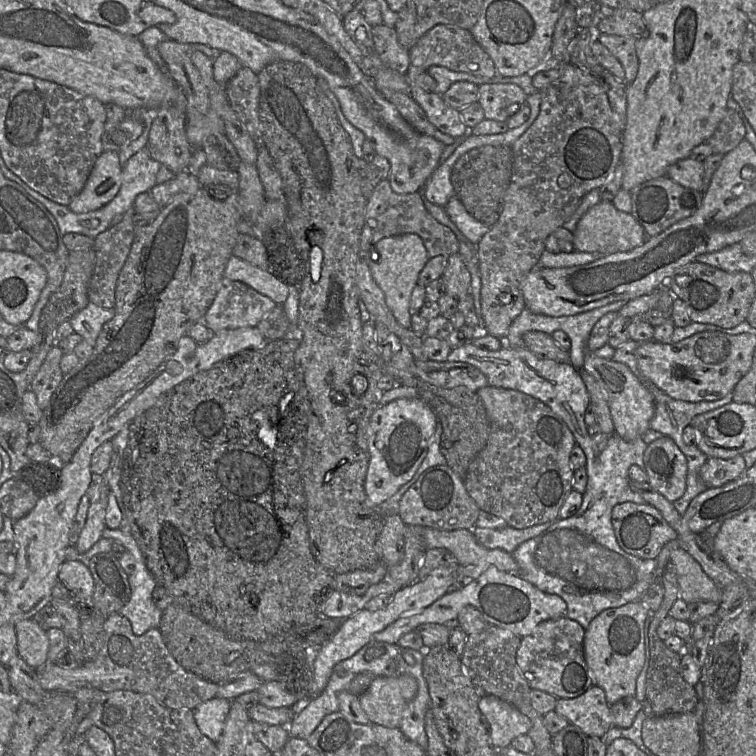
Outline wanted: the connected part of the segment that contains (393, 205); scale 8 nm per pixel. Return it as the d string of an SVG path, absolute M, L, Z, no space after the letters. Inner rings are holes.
M381 180L374 188L365 208L364 223L359 242L360 251L363 254L367 253L369 249L381 239L402 234L418 235L423 241L429 258L439 255L448 257L452 254L459 253L459 241L455 234L450 228L442 225L431 216L424 205L421 193L397 194L392 190L388 180Z

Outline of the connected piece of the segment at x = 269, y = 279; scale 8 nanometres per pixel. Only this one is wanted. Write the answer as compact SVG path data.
M231 255L224 270L224 278L240 281L258 293L267 296L277 305L283 305L290 288L279 281L272 273Z

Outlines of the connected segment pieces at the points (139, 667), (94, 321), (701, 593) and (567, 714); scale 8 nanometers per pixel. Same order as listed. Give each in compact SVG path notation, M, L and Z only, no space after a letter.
M114 613L106 617L103 644L92 661L76 668L62 668L55 663L36 667L41 687L49 692L74 692L83 687L96 688L104 693L128 690L153 696L169 709L194 710L201 703L216 697L218 684L185 670L167 649L159 628L141 636L132 632L129 620Z
M89 302L85 308L72 315L69 322L74 332L81 335L94 347L103 325L110 321L114 315L114 308L103 309Z
M674 549L669 563L675 566L679 598L687 604L709 601L719 604L722 589L703 571L701 565L685 550Z
M591 686L583 694L576 698L559 698L556 701L554 711L565 718L570 724L577 726L587 737L602 738L614 725L610 711L610 705L606 701L604 690L597 686Z

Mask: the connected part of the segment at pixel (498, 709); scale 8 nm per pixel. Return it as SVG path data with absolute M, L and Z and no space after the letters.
M481 695L478 708L485 718L492 746L502 749L514 738L527 734L531 729L530 719L512 704L492 695Z

